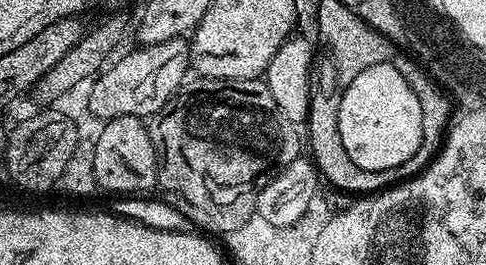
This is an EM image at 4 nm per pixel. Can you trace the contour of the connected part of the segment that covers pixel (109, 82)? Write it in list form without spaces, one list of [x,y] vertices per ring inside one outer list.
[[[172,38],[154,46],[138,45],[136,49],[101,70],[89,86],[94,85],[89,90],[89,110],[100,120],[119,116],[148,119],[173,98],[186,81],[185,73],[190,73],[191,46],[185,38]]]

